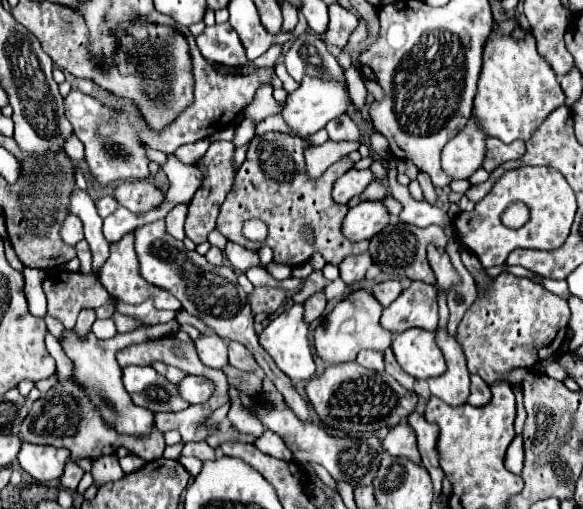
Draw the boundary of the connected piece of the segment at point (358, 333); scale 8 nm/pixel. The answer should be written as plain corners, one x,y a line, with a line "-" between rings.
387,280
377,286
373,286
371,294
379,300
375,300
367,290
355,290
351,292
345,300
341,300
327,316
321,320
315,330
313,330
313,346
317,356
325,364
343,364
343,362
353,362
361,350
387,350
393,340
393,332
381,328
379,318
383,308
387,308
399,294
403,286
399,280

